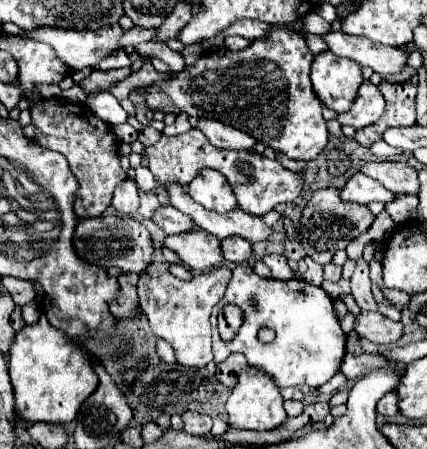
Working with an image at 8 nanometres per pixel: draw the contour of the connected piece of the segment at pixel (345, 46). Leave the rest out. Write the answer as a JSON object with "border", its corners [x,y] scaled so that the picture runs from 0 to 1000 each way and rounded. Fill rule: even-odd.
{"border":[[[803,69],[761,73],[756,91],[766,96],[770,114],[780,114],[785,122],[827,131],[841,145],[859,145],[888,167],[934,163],[953,136],[953,118],[958,118],[953,109],[925,109],[911,100],[874,96],[859,82],[813,78]]]}

